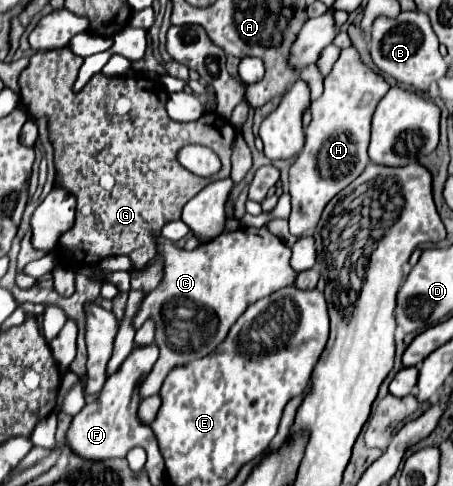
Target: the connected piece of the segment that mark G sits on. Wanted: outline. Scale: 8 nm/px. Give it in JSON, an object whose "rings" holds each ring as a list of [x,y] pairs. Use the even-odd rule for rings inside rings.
{"rings":[[[64,46],[64,48],[56,48],[56,50],[46,50],[46,52],[36,52],[36,54],[34,54],[34,56],[32,56],[32,58],[30,58],[30,64],[28,64],[28,68],[26,68],[26,70],[24,70],[24,72],[22,72],[22,74],[20,74],[20,88],[22,88],[22,96],[24,96],[24,106],[26,106],[26,108],[28,108],[28,112],[30,112],[30,114],[32,114],[32,116],[46,116],[46,118],[48,118],[48,134],[50,134],[50,142],[52,142],[52,148],[54,148],[54,168],[56,168],[56,180],[54,180],[54,184],[56,184],[56,186],[62,186],[62,188],[64,188],[64,190],[66,190],[66,192],[70,192],[70,194],[72,194],[72,196],[74,196],[74,198],[76,198],[76,224],[74,224],[74,226],[72,226],[72,228],[70,228],[70,230],[68,230],[68,232],[66,232],[66,234],[62,234],[62,236],[60,236],[60,240],[58,240],[58,258],[60,258],[60,262],[64,262],[64,264],[66,264],[66,266],[68,266],[68,268],[72,268],[72,270],[78,270],[78,268],[84,268],[84,266],[96,266],[96,264],[98,264],[98,262],[102,262],[102,260],[104,260],[104,258],[108,258],[108,256],[114,256],[114,254],[126,254],[126,256],[130,256],[130,260],[132,260],[132,262],[134,262],[134,266],[146,266],[146,264],[150,264],[150,262],[152,262],[152,260],[154,260],[154,258],[156,258],[156,254],[158,254],[158,250],[156,250],[156,238],[158,238],[158,236],[160,236],[160,232],[162,232],[162,226],[164,226],[164,224],[168,224],[168,222],[172,222],[172,220],[178,220],[178,218],[180,218],[180,214],[182,214],[182,208],[184,208],[184,206],[186,206],[186,202],[188,202],[188,200],[190,200],[190,198],[194,198],[194,196],[196,196],[196,194],[198,194],[198,192],[200,192],[200,190],[202,190],[202,188],[204,188],[204,186],[206,186],[206,184],[210,184],[210,182],[214,182],[214,180],[220,180],[220,178],[226,178],[226,176],[230,176],[230,154],[232,154],[232,142],[234,142],[234,138],[236,138],[236,130],[234,130],[234,126],[232,126],[232,124],[230,124],[230,122],[228,122],[228,120],[226,120],[226,118],[218,118],[218,114],[204,114],[204,116],[202,116],[202,118],[200,118],[200,120],[196,120],[196,122],[176,122],[176,120],[172,120],[172,118],[170,118],[170,116],[168,116],[168,112],[166,112],[166,102],[168,102],[168,92],[166,92],[166,90],[164,90],[164,86],[162,86],[162,84],[160,84],[160,82],[152,82],[152,78],[148,78],[148,76],[136,76],[136,78],[134,78],[134,76],[122,76],[122,78],[108,78],[108,76],[104,76],[104,74],[102,74],[102,72],[100,72],[100,74],[94,74],[94,76],[92,76],[92,78],[90,78],[90,84],[86,84],[86,88],[84,88],[84,90],[80,90],[80,92],[74,92],[74,90],[72,90],[72,86],[74,86],[74,82],[76,82],[76,78],[78,78],[78,70],[80,70],[80,66],[82,66],[82,62],[84,62],[84,58],[82,58],[82,56],[76,56],[76,54],[74,54],[74,52],[72,52],[72,50],[70,50],[70,46]],[[120,96],[126,96],[126,98],[128,98],[128,100],[130,100],[130,102],[132,102],[132,116],[134,116],[134,118],[132,118],[132,116],[114,116],[114,118],[112,118],[112,122],[110,122],[110,120],[106,120],[106,114],[110,114],[110,112],[112,112],[112,110],[110,110],[110,108],[114,108],[114,102],[116,102],[116,100],[118,100],[118,98],[120,98]],[[190,144],[204,144],[204,146],[206,146],[206,148],[210,148],[210,150],[214,150],[214,152],[216,152],[216,156],[218,156],[218,158],[220,158],[220,162],[222,162],[222,168],[220,168],[220,172],[218,172],[218,174],[214,174],[214,176],[212,176],[212,178],[214,178],[214,180],[210,180],[210,176],[208,176],[208,178],[200,178],[200,176],[196,176],[196,174],[192,174],[192,172],[190,172],[190,170],[186,170],[186,168],[184,168],[184,166],[182,166],[182,164],[180,164],[180,162],[178,162],[178,152],[180,152],[180,150],[182,150],[182,148],[184,148],[184,146],[190,146]],[[104,174],[110,174],[110,176],[112,176],[112,178],[114,178],[114,186],[112,186],[112,188],[110,188],[110,190],[106,190],[106,188],[102,188],[102,186],[100,186],[100,178],[102,178],[102,176],[104,176]]]}

